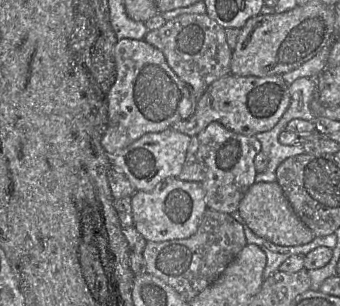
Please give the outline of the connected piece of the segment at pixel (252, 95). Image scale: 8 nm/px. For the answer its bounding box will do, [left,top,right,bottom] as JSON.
[171,73,291,137]

